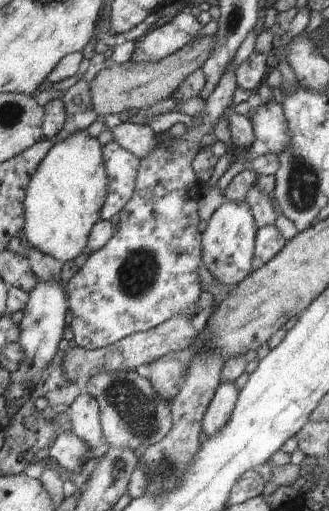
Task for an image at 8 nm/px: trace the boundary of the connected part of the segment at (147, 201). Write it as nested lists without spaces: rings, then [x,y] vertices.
[[[230,66],[206,100],[204,110],[194,116],[195,124],[182,136],[173,138],[165,132],[155,134],[156,148],[150,156],[140,159],[134,195],[120,212],[120,229],[104,248],[84,256],[84,265],[65,286],[69,303],[68,326],[74,332],[73,339],[78,347],[86,350],[100,349],[115,344],[126,336],[158,327],[174,316],[194,317],[201,311],[198,300],[202,289],[197,273],[198,267],[203,263],[197,203],[203,186],[200,180],[196,180],[193,161],[196,154],[204,148],[202,138],[214,131],[220,116],[232,106],[236,88],[235,71]]]

